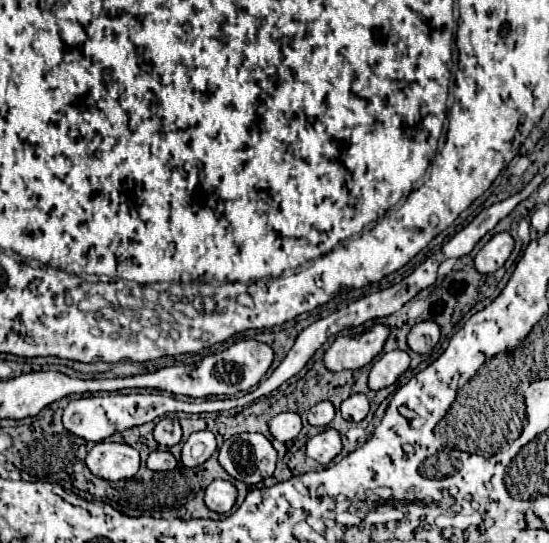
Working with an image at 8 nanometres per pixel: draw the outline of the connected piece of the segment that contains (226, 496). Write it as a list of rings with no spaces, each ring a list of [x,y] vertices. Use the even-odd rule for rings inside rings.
[[[216,479],[206,487],[204,503],[210,511],[214,511],[218,515],[226,515],[226,513],[230,513],[230,509],[236,503],[236,487],[230,481]]]

